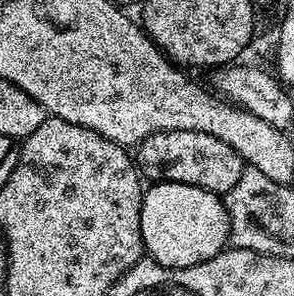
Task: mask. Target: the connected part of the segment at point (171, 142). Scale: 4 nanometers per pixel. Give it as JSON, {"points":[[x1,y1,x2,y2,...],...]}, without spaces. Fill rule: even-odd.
{"points":[[162,131,145,137,138,144,137,166,144,180,184,183,222,197,229,189,233,189,233,185,237,185,245,164,237,149,225,145,225,141,217,141,217,137,209,137,209,133]]}

